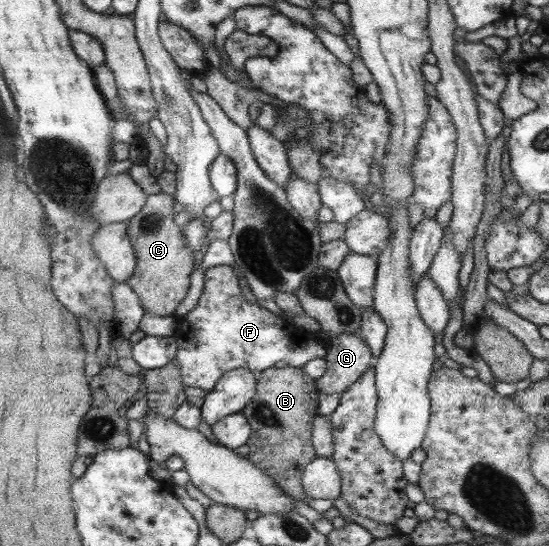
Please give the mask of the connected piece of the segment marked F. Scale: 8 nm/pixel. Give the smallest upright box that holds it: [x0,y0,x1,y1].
[174,267,328,392]

